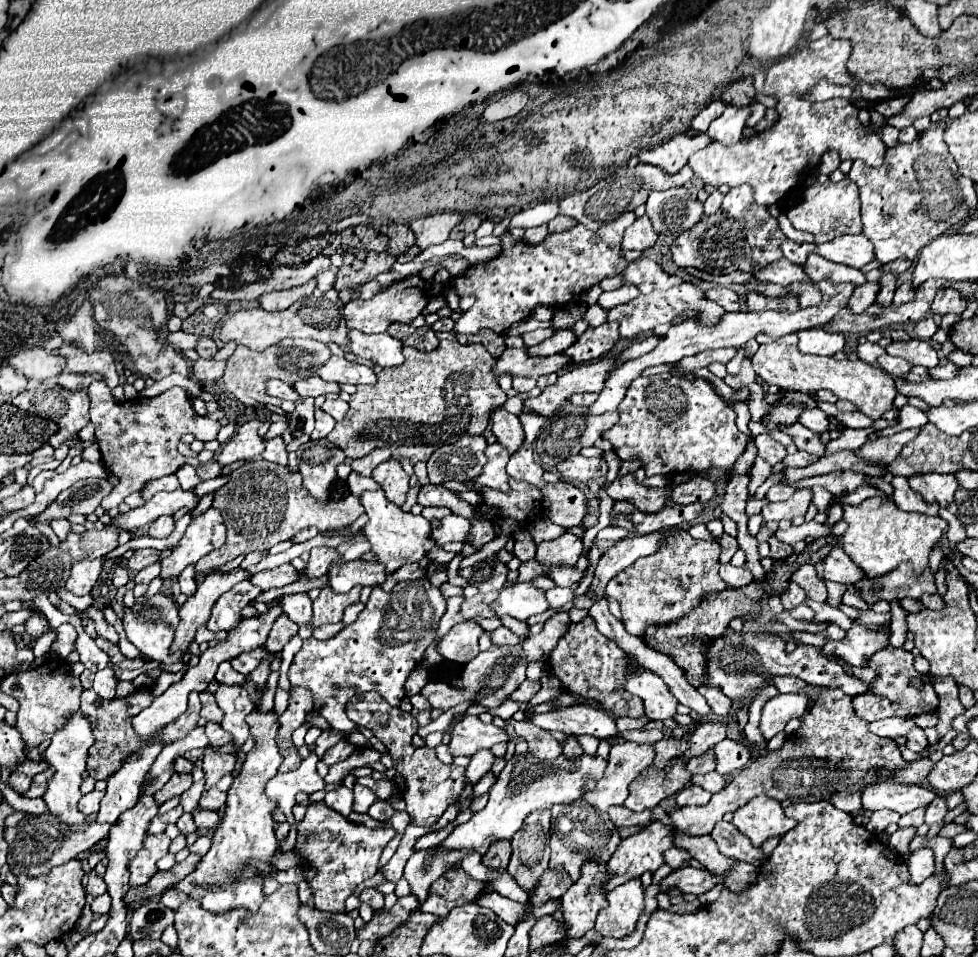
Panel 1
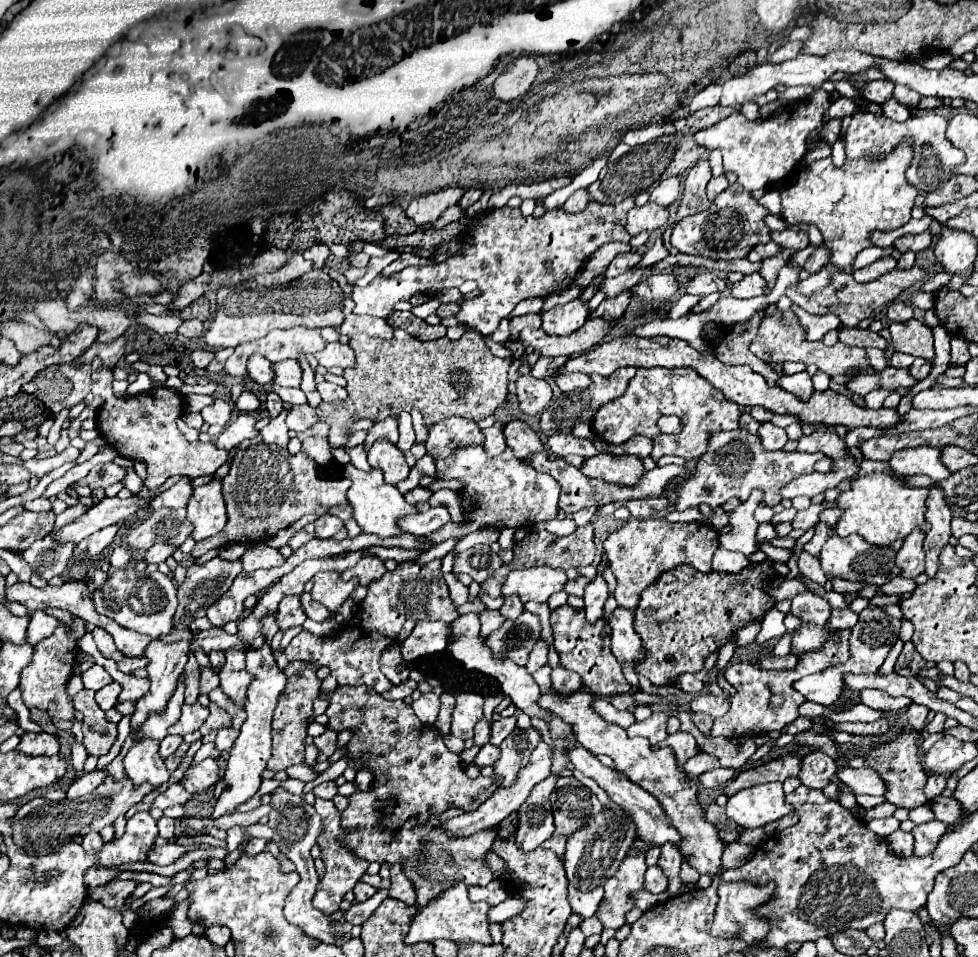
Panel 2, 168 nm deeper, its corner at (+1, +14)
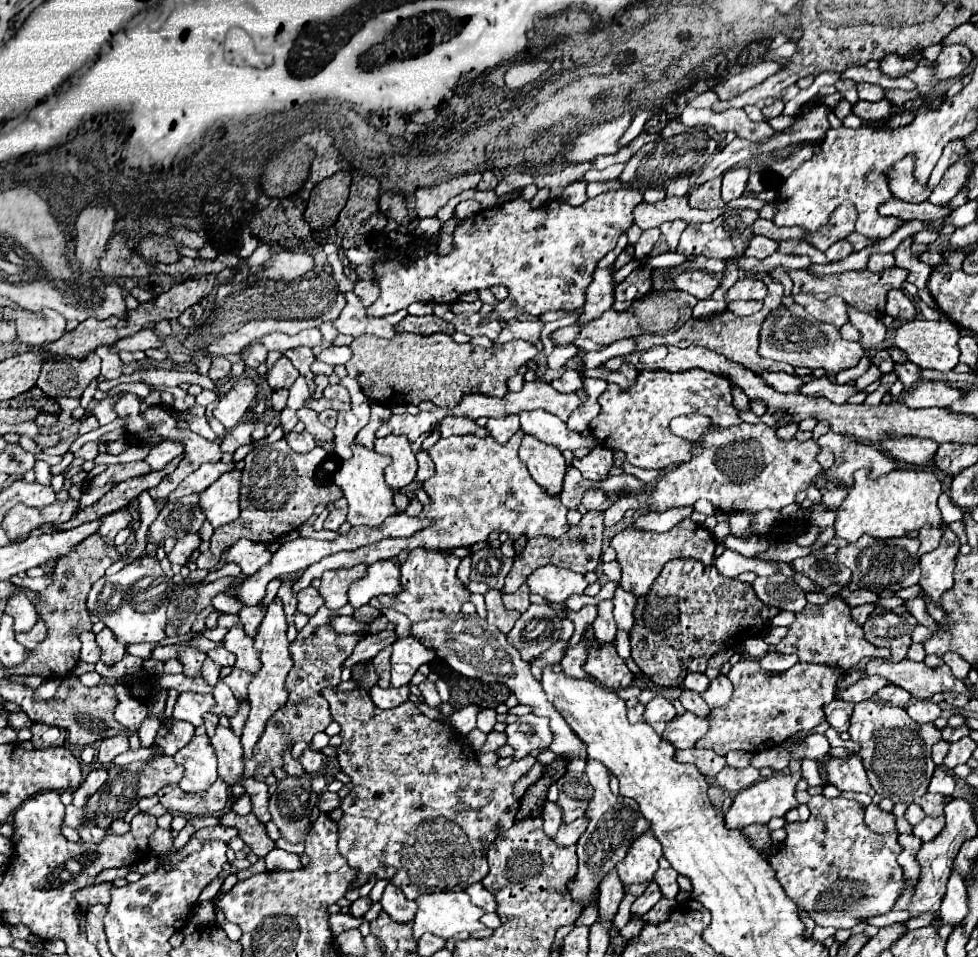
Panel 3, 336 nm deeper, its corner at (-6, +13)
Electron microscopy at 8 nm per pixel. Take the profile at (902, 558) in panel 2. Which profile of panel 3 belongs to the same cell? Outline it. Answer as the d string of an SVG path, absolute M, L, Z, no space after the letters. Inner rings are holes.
M925 525L921 531L919 531L919 541L921 541L921 547L919 547L919 553L929 553L933 549L939 547L939 541L941 541L941 527L931 527L931 525Z

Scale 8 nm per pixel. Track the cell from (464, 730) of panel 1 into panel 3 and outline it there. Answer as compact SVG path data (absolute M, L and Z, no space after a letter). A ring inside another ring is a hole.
M467 705L463 709L457 709L449 721L451 725L461 733L461 735L467 735L471 729L475 729L475 719L477 719L477 713L479 713L479 707L477 705Z

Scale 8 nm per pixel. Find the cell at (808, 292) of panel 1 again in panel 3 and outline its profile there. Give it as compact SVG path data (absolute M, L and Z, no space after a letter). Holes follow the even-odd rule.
M839 241L839 243L831 245L831 247L825 251L825 255L827 255L829 261L841 261L841 259L849 257L851 253L853 253L853 245L851 245L849 241Z

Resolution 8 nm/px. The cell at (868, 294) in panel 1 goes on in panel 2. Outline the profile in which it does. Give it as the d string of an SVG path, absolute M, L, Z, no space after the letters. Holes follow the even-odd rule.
M888 256L888 258L880 258L880 260L876 260L876 262L872 262L872 264L868 264L868 266L864 266L864 268L860 268L860 270L854 270L854 280L856 282L872 282L872 280L878 280L880 276L884 276L884 274L888 274L888 272L892 272L896 268L896 260L892 258L892 256Z

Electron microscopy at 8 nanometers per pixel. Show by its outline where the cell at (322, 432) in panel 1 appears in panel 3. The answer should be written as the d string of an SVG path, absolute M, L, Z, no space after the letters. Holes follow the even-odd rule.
M299 347L299 349L291 349L291 351L287 351L285 357L295 365L295 369L297 369L301 375L305 375L305 379L309 381L309 389L313 391L313 377L315 377L315 375L309 371L311 363L315 361L313 351L311 351L309 347Z

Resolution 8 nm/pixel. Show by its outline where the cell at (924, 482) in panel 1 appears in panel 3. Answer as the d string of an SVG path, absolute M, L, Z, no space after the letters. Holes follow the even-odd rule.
M885 437L881 447L897 461L925 465L935 455L939 443L921 437Z

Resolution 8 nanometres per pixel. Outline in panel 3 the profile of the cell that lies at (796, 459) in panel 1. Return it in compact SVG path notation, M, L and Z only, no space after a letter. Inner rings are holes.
M833 431L825 433L823 437L817 439L819 447L831 447L835 453L835 463L825 477L817 481L817 487L823 489L831 479L833 481L843 481L847 485L853 485L853 473L861 467L871 471L871 477L881 477L893 469L897 469L899 461L887 457L881 449L855 441L855 437L847 435L837 435Z

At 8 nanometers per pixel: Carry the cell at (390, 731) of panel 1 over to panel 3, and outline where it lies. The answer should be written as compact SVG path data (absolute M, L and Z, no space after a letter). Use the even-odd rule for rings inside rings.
M327 687L321 695L329 703L333 721L341 725L343 743L337 759L341 771L353 783L349 795L341 799L343 817L339 821L339 853L359 873L351 889L365 885L375 875L399 887L407 899L417 899L425 893L467 889L479 883L489 873L487 845L515 823L519 809L519 797L513 793L515 781L535 765L535 757L523 757L509 767L483 767L447 719L429 719L411 701L405 701L397 709L381 711L373 705L367 689L341 691Z

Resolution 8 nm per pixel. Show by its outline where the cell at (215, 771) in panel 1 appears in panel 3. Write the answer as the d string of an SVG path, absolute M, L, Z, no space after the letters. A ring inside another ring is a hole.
M219 681L215 687L213 687L213 695L215 695L215 707L213 707L213 713L215 715L227 715L227 717L233 717L237 713L237 697L231 693L231 689Z

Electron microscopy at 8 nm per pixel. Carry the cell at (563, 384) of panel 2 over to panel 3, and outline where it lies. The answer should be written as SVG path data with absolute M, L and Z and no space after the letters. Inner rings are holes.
M565 369L565 373L559 379L555 379L551 385L561 393L571 393L571 391L579 391L583 387L583 381L575 369Z

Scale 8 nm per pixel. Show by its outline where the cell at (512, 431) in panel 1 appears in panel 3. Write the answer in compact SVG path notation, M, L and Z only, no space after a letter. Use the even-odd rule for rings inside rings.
M525 435L519 457L527 465L531 477L545 489L545 493L559 497L563 489L563 473L567 471L567 461L561 451L531 435Z

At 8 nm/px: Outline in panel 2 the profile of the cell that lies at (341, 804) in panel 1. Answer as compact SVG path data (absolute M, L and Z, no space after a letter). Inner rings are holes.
M330 780L330 782L322 782L320 786L314 788L314 794L316 794L316 798L332 800L332 798L338 794L338 784L336 784L334 780Z

